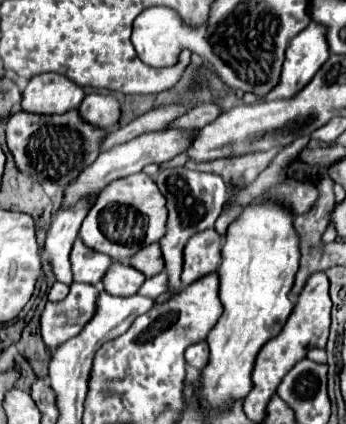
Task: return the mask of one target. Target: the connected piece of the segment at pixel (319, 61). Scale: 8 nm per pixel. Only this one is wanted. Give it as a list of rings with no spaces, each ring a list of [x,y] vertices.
[[[311,22],[297,38],[291,40],[279,84],[263,100],[291,98],[303,90],[303,86],[309,84],[309,78],[313,78],[313,74],[317,74],[317,70],[325,64],[325,58],[329,58],[327,48],[325,32],[321,26]]]

